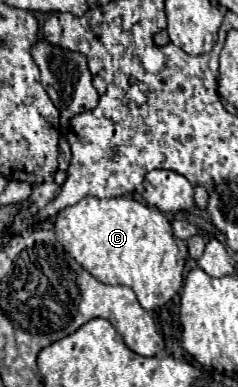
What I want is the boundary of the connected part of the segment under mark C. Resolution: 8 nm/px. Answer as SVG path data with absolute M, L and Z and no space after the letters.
M86 196L74 206L58 212L54 232L64 250L96 280L104 284L130 286L144 310L164 306L184 280L186 242L176 238L166 216L134 198L100 200Z

